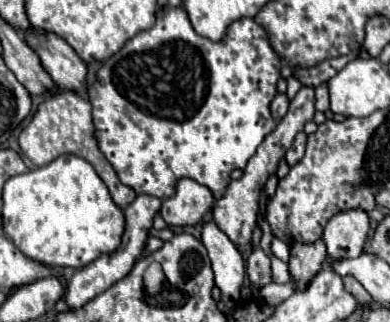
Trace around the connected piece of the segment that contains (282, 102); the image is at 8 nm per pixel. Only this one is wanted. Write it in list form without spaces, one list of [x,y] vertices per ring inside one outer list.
[[[277,94],[273,98],[273,102],[271,102],[271,114],[273,114],[273,118],[279,122],[287,114],[287,110],[289,110],[289,98],[287,98],[287,94]]]

